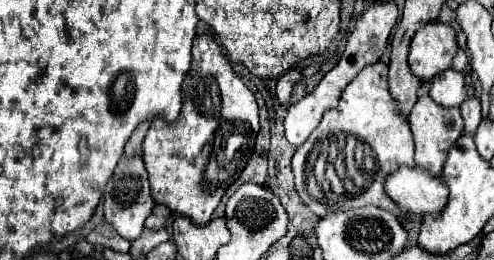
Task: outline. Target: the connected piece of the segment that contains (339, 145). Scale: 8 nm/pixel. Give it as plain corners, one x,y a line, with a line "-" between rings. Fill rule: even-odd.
384,62
364,66
358,72
342,90
338,106
324,114
320,126
292,156
296,190
304,204
320,218
328,210
372,204
404,222
402,212
384,192
386,176
400,166
414,166
414,138
388,90
388,66

